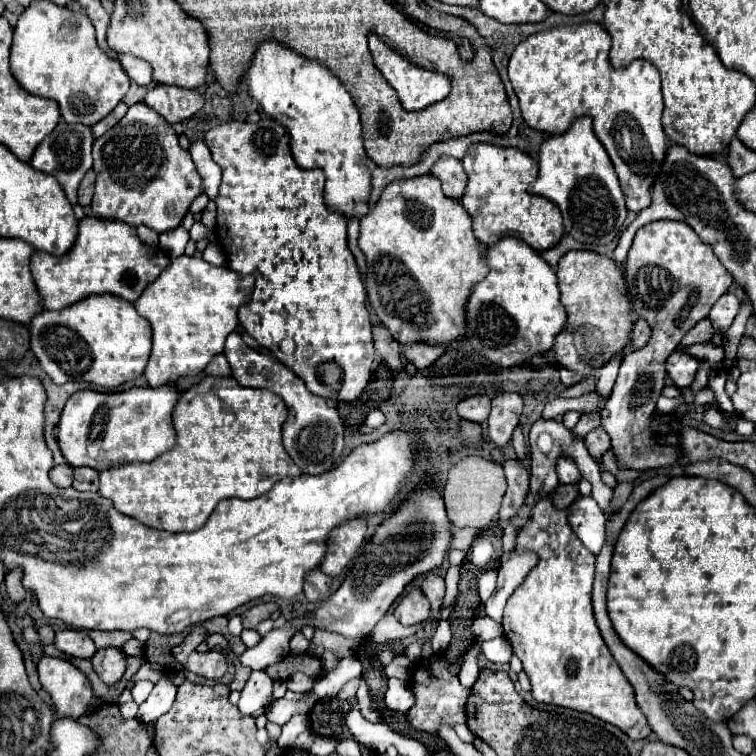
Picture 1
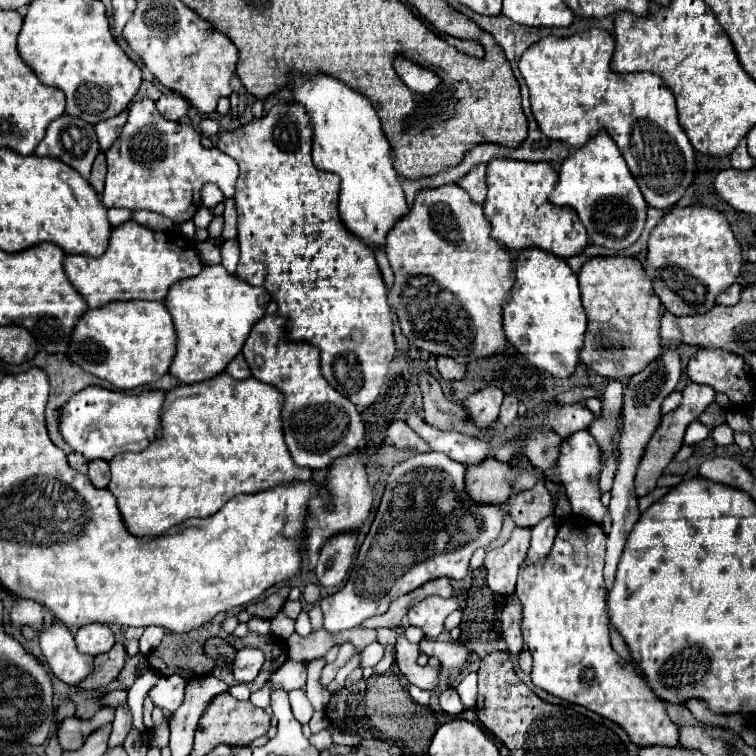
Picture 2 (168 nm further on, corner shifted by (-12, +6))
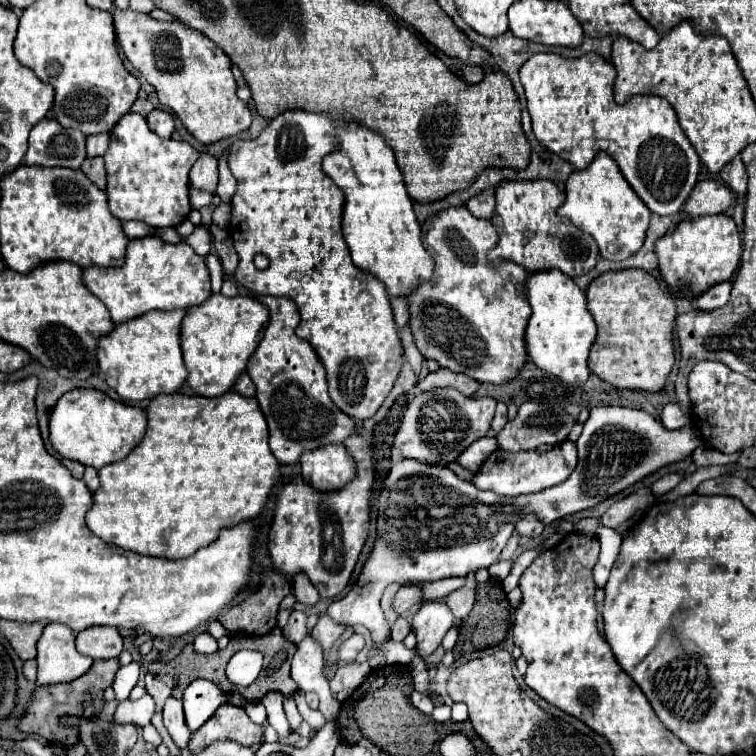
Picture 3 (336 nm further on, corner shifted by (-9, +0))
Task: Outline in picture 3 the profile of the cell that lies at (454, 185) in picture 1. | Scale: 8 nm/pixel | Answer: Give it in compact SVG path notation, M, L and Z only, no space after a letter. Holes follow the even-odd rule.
M483 189L479 195L471 197L465 205L475 217L481 217L481 219L489 219L493 215L493 209L495 209L495 191L493 189Z

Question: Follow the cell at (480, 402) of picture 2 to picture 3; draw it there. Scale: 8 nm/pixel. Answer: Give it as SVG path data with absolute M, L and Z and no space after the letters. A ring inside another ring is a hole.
M455 389L425 391L407 405L395 435L395 447L403 457L429 465L437 465L441 459L443 463L453 463L465 447L489 433L495 405L497 401L491 397L465 397Z

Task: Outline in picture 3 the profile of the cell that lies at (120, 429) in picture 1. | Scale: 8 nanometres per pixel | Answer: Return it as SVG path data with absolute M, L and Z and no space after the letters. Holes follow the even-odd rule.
M73 389L57 401L49 419L51 443L57 453L67 459L79 461L101 469L109 463L121 461L133 451L147 429L147 413L139 407L131 407L119 401L113 401L107 393L97 389Z

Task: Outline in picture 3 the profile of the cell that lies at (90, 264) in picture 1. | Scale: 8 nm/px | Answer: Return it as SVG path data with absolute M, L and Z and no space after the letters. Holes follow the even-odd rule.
M157 235L129 239L121 267L87 267L83 269L83 283L105 303L113 323L125 323L153 309L185 309L203 303L211 295L205 257L197 255L185 243L171 245Z

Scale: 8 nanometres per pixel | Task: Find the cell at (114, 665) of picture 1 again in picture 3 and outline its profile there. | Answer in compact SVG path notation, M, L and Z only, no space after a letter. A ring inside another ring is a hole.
M103 659L103 661L95 661L89 669L89 673L85 673L83 677L71 681L71 683L59 683L59 685L41 685L37 687L37 691L33 693L33 699L29 703L29 709L25 713L25 717L21 717L19 721L19 729L25 733L37 733L41 737L45 737L49 743L63 743L65 747L71 747L77 743L77 733L73 729L67 729L59 723L61 715L79 715L79 717L93 717L103 709L103 691L107 687L111 687L115 673L119 669L119 659Z

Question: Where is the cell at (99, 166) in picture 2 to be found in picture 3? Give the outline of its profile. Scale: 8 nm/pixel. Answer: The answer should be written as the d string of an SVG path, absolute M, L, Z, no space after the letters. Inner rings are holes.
M91 157L85 159L81 165L81 171L93 181L99 189L105 189L105 167L103 167L103 157Z

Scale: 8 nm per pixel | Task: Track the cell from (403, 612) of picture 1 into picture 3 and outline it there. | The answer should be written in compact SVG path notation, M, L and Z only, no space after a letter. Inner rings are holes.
M427 601L413 615L411 631L417 637L417 649L421 657L433 653L439 645L447 629L455 623L451 609L443 601Z

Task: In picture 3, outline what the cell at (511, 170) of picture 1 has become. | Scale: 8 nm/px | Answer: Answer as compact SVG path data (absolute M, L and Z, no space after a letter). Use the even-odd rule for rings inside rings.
M501 181L495 189L495 213L491 217L499 235L499 243L491 249L493 257L515 261L527 271L559 269L569 277L591 271L599 259L599 249L585 231L569 227L555 213L563 201L565 195L553 181Z

